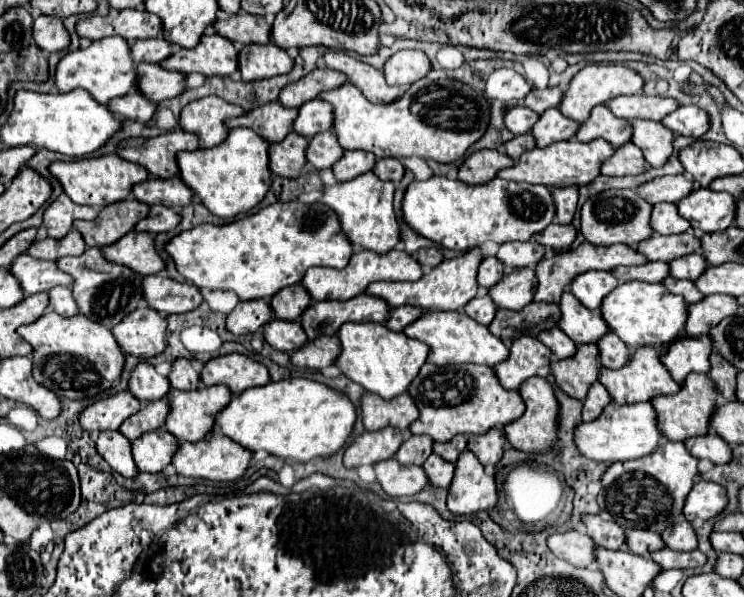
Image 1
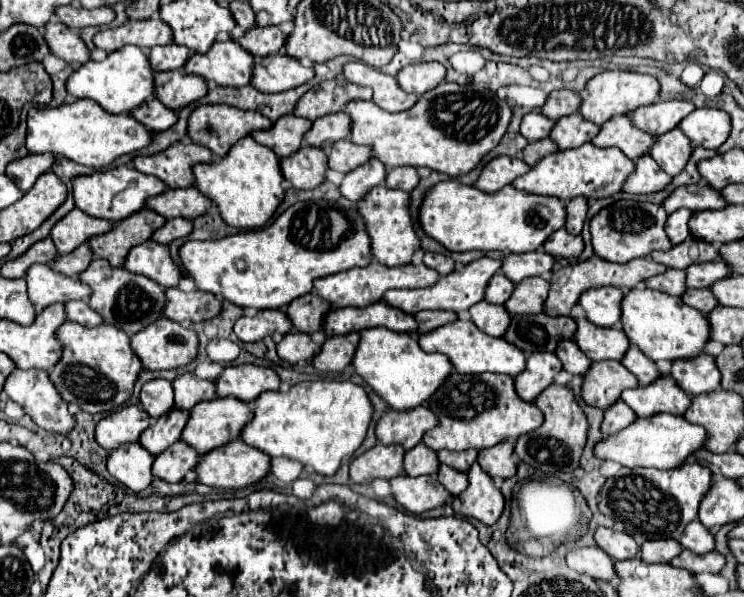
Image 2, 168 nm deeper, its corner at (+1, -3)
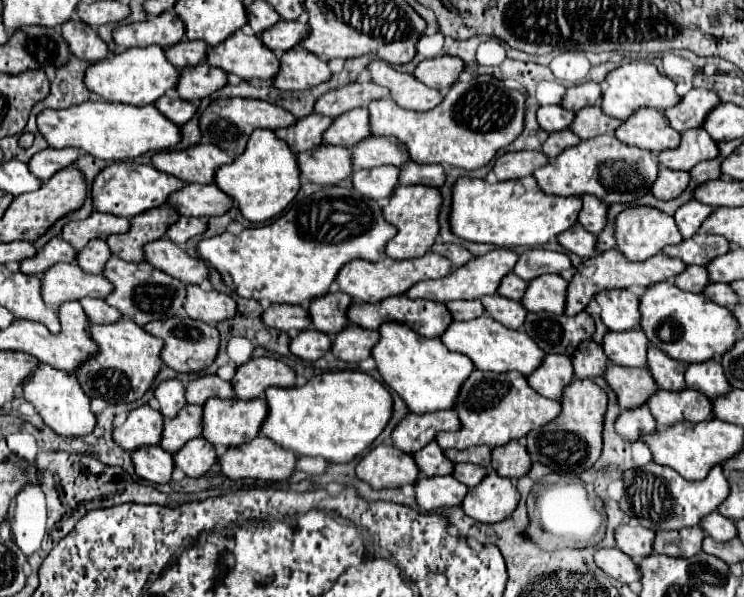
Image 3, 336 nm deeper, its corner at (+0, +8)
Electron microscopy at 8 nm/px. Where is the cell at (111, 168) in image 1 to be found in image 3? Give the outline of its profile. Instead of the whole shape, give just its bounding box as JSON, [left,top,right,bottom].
[92,161,184,217]

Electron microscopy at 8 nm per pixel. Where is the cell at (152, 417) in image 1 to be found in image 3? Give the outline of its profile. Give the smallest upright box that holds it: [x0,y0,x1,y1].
[162,405,202,453]

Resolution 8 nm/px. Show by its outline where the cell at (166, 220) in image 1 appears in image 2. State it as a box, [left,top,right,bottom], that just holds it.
[151,218,193,244]

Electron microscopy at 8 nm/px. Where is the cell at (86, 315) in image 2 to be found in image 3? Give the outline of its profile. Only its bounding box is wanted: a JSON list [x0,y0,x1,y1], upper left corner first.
[80,297,122,325]

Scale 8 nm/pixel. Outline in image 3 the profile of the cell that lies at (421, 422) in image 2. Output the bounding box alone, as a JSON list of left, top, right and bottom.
[392,409,460,455]

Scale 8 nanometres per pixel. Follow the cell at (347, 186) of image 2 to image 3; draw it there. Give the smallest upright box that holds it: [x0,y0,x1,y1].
[352,165,400,201]

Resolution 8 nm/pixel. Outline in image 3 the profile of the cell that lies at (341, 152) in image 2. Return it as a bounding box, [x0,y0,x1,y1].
[352,137,412,169]

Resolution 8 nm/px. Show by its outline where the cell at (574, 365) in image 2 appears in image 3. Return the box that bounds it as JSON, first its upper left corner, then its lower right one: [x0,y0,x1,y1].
[572,341,610,379]

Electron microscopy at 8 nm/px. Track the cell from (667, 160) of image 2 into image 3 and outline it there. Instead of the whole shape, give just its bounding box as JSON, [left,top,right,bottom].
[658,129,718,171]

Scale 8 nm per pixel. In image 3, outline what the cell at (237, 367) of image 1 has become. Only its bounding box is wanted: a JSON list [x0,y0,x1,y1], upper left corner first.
[232,357,296,399]

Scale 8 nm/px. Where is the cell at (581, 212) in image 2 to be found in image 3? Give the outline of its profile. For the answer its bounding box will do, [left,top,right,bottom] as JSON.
[578,197,608,235]

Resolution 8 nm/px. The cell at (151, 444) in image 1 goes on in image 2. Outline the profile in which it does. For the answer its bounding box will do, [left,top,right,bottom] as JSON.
[153,440,199,482]

